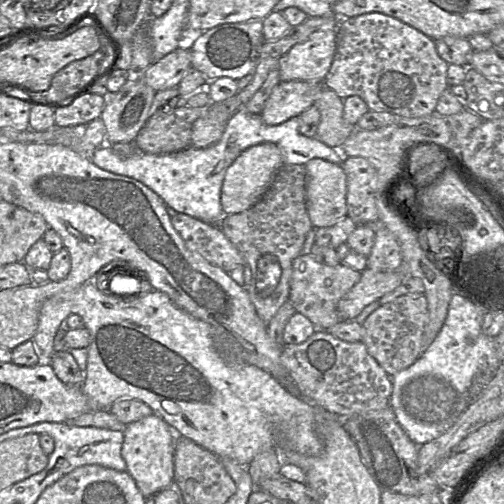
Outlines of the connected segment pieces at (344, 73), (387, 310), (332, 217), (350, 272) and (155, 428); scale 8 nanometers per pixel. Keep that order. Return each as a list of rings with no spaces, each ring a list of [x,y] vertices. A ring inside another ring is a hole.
[[[367,13],[340,21],[336,30],[336,52],[323,85],[343,100],[350,96],[361,97],[372,111],[422,117],[436,112],[440,95],[449,88],[446,83],[448,66],[438,55],[433,39],[393,17]]]
[[[411,294],[381,305],[363,322],[361,342],[390,377],[411,366],[421,355],[427,316],[428,304],[424,294]]]
[[[314,158],[305,168],[306,209],[312,226],[331,226],[347,216],[347,177],[341,164]]]
[[[301,254],[292,262],[289,298],[296,312],[306,316],[316,327],[328,330],[342,319],[337,306],[340,299],[360,280],[361,272],[343,264],[329,266],[316,261],[311,254]]]
[[[157,414],[129,423],[123,430],[121,455],[126,462],[126,472],[132,477],[141,494],[148,498],[168,487],[174,480],[174,451],[176,435]]]

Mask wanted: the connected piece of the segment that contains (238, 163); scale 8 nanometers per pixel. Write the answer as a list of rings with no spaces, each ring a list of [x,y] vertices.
[[[265,142],[245,149],[226,171],[221,189],[223,214],[240,213],[255,205],[267,192],[283,165],[282,152],[274,143]]]

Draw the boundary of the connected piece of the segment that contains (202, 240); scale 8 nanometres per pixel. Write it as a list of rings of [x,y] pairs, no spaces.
[[[187,214],[171,216],[174,229],[191,251],[199,253],[210,264],[230,273],[246,264],[245,259],[217,225],[203,222]]]

